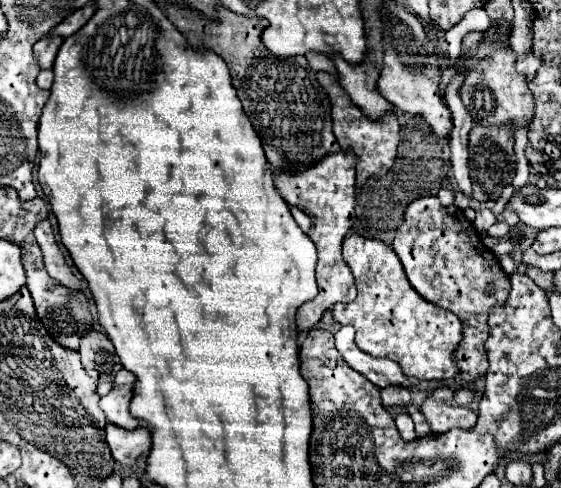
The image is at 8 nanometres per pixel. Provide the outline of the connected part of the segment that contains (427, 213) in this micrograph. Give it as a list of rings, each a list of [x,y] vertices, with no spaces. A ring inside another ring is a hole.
[[[437,196],[413,200],[405,210],[401,226],[395,230],[391,248],[399,256],[419,296],[439,308],[451,310],[463,322],[463,340],[455,350],[455,362],[461,366],[463,380],[473,382],[485,376],[489,368],[483,346],[489,334],[487,312],[491,306],[499,306],[507,300],[511,282],[491,250],[481,242],[473,224],[463,216],[463,210],[455,204],[443,206]],[[487,286],[493,286],[491,294],[485,290]]]

